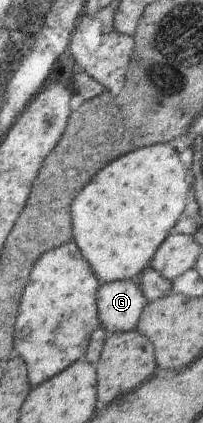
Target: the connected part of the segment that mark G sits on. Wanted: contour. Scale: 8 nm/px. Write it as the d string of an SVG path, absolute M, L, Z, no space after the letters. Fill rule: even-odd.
M132 280L103 283L96 291L101 327L110 334L136 329L148 299Z

